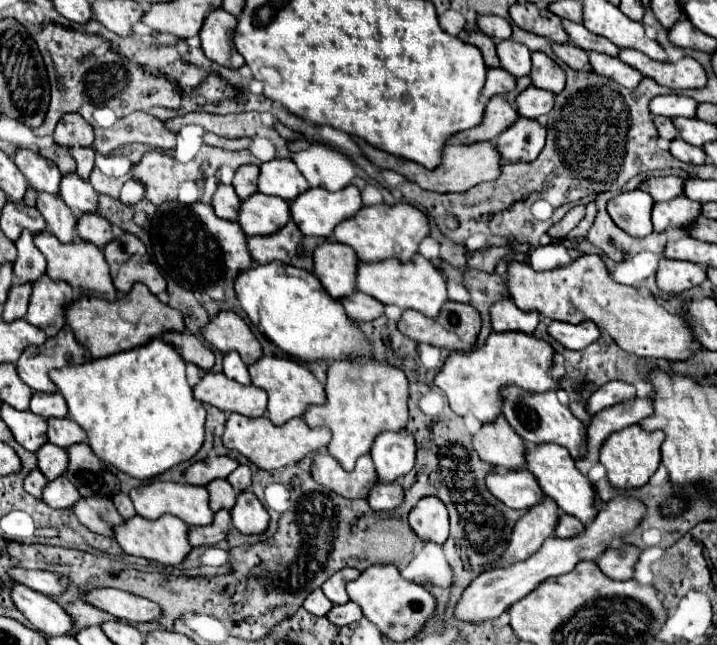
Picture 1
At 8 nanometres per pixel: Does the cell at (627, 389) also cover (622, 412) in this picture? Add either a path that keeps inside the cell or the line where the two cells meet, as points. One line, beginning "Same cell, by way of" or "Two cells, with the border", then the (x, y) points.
Two cells, with the border (593, 416), (599, 413), (599, 411), (604, 411), (613, 405), (617, 405), (617, 403), (621, 403), (621, 401), (636, 397)

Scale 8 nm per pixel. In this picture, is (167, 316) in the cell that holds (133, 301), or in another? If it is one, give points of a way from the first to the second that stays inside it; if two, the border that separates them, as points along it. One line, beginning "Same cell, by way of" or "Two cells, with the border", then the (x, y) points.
Same cell, by way of (149, 310)

